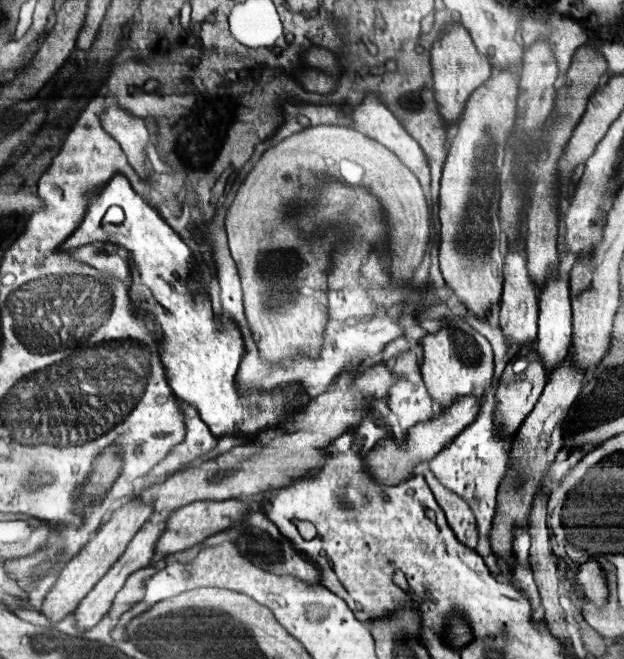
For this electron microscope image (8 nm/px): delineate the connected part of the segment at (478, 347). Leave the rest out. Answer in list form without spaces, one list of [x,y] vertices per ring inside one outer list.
[[[444,317],[440,319],[440,323],[442,325],[436,333],[428,333],[420,339],[420,345],[424,351],[420,373],[428,387],[428,393],[438,403],[438,407],[444,409],[456,399],[456,395],[482,397],[484,389],[490,387],[492,383],[494,359],[492,359],[490,343],[474,327],[470,327],[462,317],[452,319],[452,321]]]

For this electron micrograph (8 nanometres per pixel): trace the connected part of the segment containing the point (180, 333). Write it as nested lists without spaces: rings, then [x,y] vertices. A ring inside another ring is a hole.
[[[114,175],[99,195],[88,197],[88,208],[76,233],[70,235],[60,245],[60,251],[74,251],[82,245],[92,243],[110,243],[128,251],[128,263],[132,273],[130,283],[130,301],[136,303],[136,315],[142,319],[154,319],[162,331],[158,341],[160,359],[164,373],[168,375],[168,385],[174,395],[194,405],[202,421],[216,437],[238,435],[250,439],[264,431],[266,427],[278,425],[282,419],[292,415],[296,409],[290,407],[296,399],[296,387],[288,387],[286,393],[252,393],[240,397],[236,393],[234,375],[244,355],[244,345],[240,331],[228,319],[218,321],[210,307],[210,297],[204,293],[190,291],[188,275],[194,273],[196,257],[190,247],[180,239],[180,235],[160,217],[160,213],[148,205],[130,185],[124,175]],[[110,205],[124,209],[126,219],[122,225],[102,225],[102,217]]]

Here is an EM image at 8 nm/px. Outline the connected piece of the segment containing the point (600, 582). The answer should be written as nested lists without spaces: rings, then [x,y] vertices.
[[[590,559],[588,563],[584,563],[578,571],[578,587],[582,591],[584,597],[590,599],[590,603],[602,607],[606,603],[608,597],[608,587],[606,587],[606,577],[600,569],[600,565]]]

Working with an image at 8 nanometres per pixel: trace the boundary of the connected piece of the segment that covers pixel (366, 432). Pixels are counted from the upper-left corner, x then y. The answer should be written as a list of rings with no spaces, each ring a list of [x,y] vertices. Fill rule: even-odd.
[[[366,415],[364,421],[362,421],[362,425],[358,427],[358,435],[364,437],[364,443],[362,443],[364,451],[370,451],[370,449],[380,441],[380,439],[384,439],[384,437],[390,435],[388,431],[380,429],[380,427],[374,423],[376,419],[378,419],[376,415]]]

